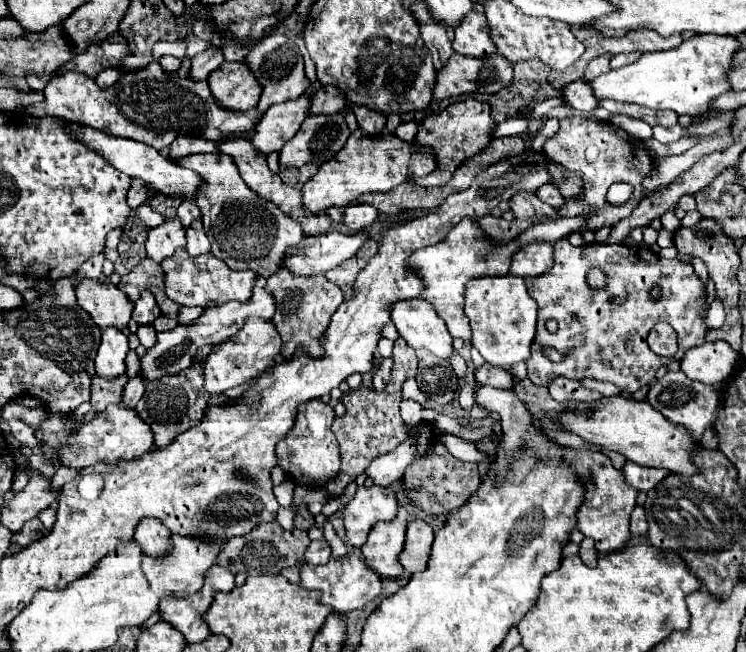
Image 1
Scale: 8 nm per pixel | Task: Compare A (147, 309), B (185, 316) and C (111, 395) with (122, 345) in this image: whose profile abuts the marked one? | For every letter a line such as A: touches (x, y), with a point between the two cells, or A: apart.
A: apart
B: apart
C: touches (109, 379)

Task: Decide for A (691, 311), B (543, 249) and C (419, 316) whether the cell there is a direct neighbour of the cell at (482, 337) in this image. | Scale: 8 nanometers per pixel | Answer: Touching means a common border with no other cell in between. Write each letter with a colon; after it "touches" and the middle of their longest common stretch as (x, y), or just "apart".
A: touches (537, 317)
B: touches (516, 275)
C: apart

